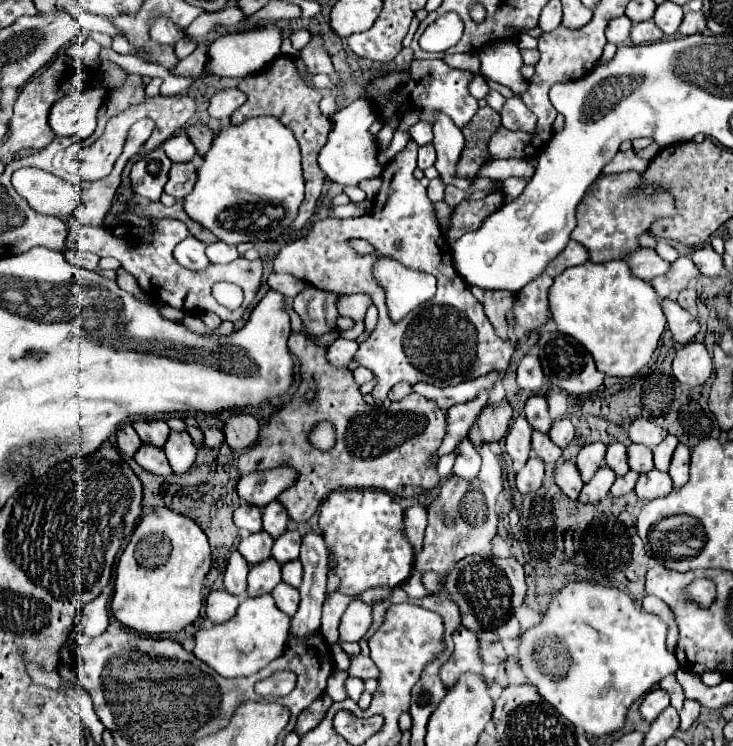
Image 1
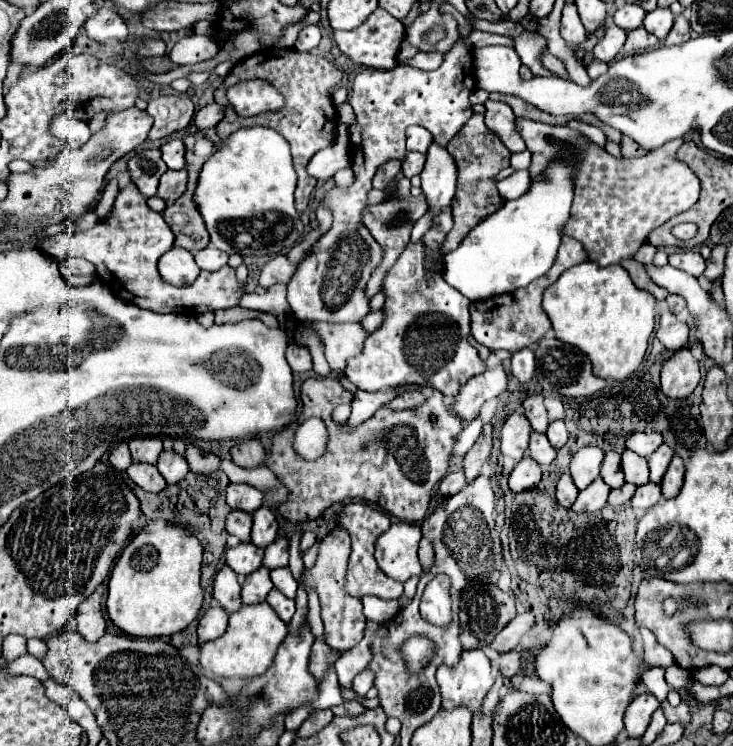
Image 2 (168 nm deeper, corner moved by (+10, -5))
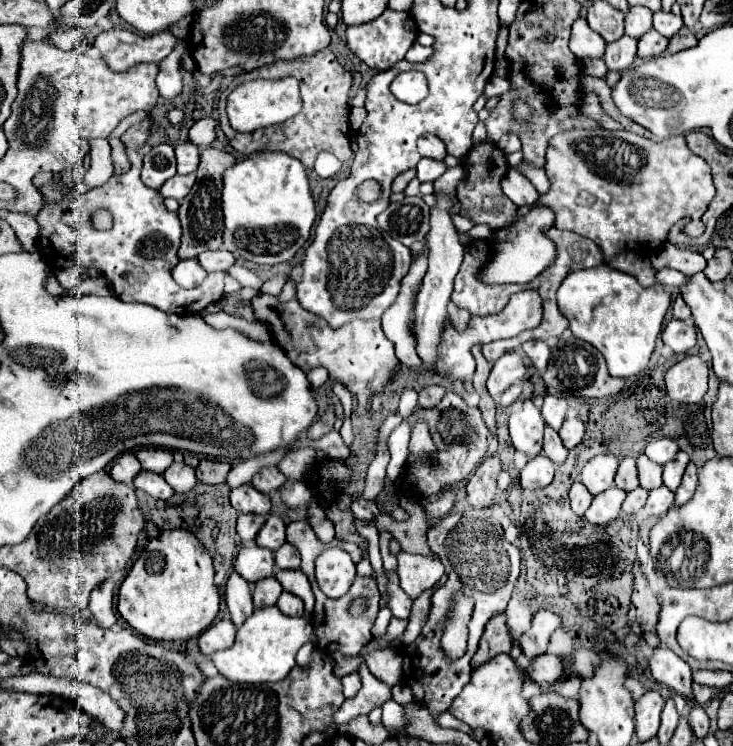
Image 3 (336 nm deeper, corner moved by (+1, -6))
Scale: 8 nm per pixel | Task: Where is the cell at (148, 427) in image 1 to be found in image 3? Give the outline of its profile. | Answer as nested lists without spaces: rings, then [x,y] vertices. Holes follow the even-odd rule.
[[[141,446],[141,448],[135,450],[135,456],[141,462],[143,470],[153,470],[153,472],[159,472],[159,474],[163,474],[173,462],[173,452],[169,448]]]

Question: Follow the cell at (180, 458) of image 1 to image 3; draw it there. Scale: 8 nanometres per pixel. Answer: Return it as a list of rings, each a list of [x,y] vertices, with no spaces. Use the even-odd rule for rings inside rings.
[[[173,462],[169,466],[169,470],[165,470],[163,478],[167,480],[167,484],[175,490],[175,492],[189,492],[195,484],[197,484],[197,478],[195,478],[195,468],[187,466],[187,464],[177,464]]]

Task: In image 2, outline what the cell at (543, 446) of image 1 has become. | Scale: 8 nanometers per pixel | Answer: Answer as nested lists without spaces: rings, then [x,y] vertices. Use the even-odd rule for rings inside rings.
[[[532,433],[530,437],[530,449],[528,455],[538,461],[542,467],[548,467],[556,459],[556,449],[550,445],[548,437],[544,433]]]

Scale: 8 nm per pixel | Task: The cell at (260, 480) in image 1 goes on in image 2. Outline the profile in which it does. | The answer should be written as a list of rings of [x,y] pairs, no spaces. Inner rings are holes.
[[[230,483],[226,489],[226,503],[232,509],[252,507],[246,513],[254,513],[254,507],[264,505],[264,493],[252,485],[246,485],[246,483]]]

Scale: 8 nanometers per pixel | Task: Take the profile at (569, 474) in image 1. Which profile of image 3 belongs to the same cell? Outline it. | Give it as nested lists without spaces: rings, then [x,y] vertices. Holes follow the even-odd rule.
[[[573,482],[571,490],[569,490],[569,500],[571,500],[571,508],[577,516],[583,516],[585,510],[589,508],[593,496],[589,494],[589,490],[581,484],[581,482]]]

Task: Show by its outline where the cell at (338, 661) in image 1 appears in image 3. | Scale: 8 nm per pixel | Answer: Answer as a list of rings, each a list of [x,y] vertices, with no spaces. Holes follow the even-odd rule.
[[[387,700],[383,704],[383,724],[391,730],[403,728],[403,710],[395,700]]]

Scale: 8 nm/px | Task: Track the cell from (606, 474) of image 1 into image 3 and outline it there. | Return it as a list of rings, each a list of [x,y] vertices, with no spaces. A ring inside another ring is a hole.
[[[609,488],[601,494],[597,494],[589,506],[589,510],[585,512],[585,518],[591,524],[607,524],[611,520],[615,520],[621,512],[621,504],[625,500],[625,492],[619,488]]]

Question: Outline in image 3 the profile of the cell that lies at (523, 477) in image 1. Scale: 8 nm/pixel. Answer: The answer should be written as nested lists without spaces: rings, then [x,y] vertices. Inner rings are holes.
[[[539,454],[533,460],[529,460],[527,466],[521,470],[521,488],[525,490],[545,488],[553,480],[553,472],[555,472],[555,464],[547,456]]]

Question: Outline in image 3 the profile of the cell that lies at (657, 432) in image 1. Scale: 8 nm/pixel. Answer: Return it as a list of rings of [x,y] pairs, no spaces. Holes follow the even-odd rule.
[[[651,438],[647,442],[647,448],[645,448],[645,454],[657,462],[657,464],[667,464],[669,460],[675,458],[679,446],[675,444],[675,440],[671,438]]]

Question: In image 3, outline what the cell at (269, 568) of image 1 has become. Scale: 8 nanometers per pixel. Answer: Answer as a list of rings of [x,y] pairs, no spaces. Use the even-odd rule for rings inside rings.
[[[275,576],[255,582],[255,590],[253,590],[253,604],[255,604],[255,608],[273,606],[281,592],[283,592],[283,588],[281,588],[281,584],[279,584],[279,580]]]

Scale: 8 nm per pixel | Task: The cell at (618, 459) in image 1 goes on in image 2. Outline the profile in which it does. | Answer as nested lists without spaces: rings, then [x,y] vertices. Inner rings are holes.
[[[608,451],[602,463],[602,479],[612,487],[622,487],[624,481],[624,473],[622,473],[622,465],[620,465],[620,453],[616,451]]]

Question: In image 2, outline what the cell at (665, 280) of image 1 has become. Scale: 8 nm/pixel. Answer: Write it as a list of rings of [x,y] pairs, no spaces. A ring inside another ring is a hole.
[[[624,259],[624,261],[622,261],[622,267],[630,273],[630,277],[632,277],[634,285],[636,285],[638,289],[650,291],[658,301],[666,299],[668,291],[666,291],[666,289],[662,289],[660,285],[656,285],[656,283],[650,279],[650,275],[646,273],[646,269],[644,269],[644,265],[642,265],[642,263],[638,263],[638,261],[634,261],[634,259]]]

